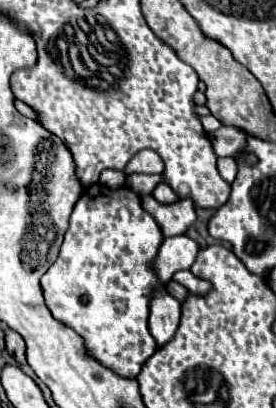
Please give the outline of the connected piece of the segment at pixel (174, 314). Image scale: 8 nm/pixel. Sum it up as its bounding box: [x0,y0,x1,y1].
[149,291,180,347]

